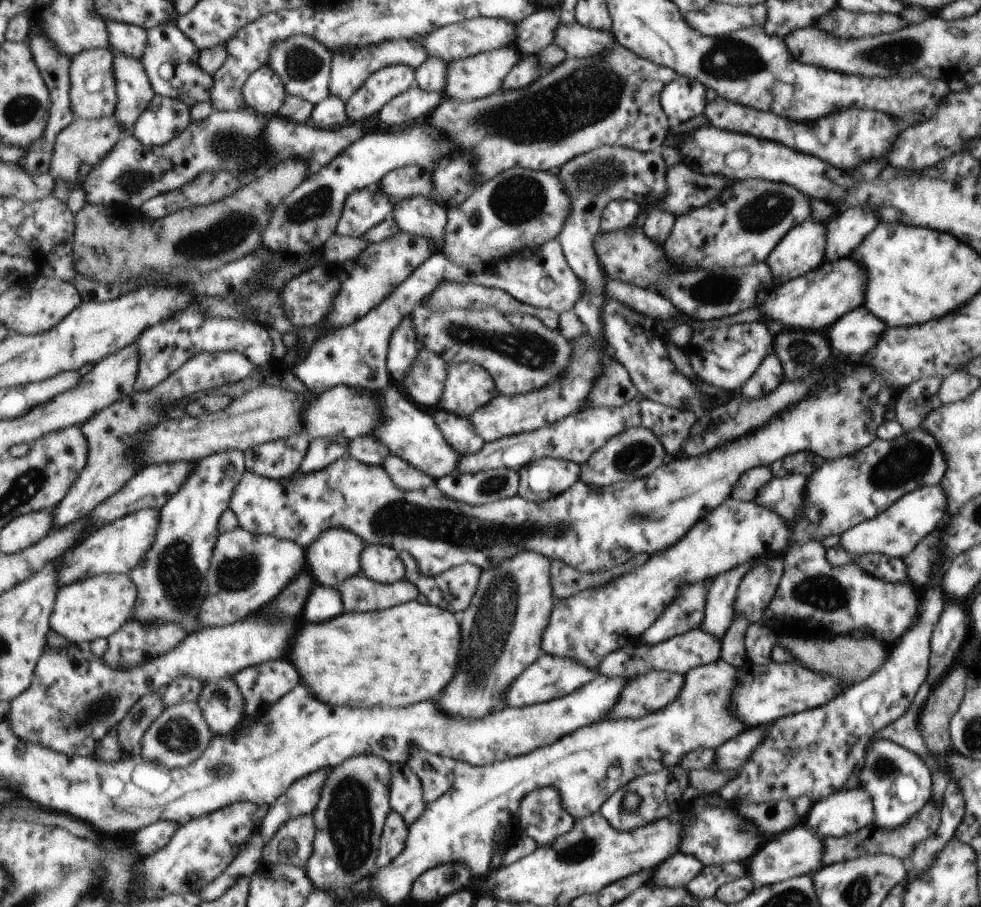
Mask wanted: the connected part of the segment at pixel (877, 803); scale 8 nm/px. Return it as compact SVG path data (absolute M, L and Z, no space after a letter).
M873 739L864 750L864 761L858 770L858 784L870 794L873 802L873 824L883 830L896 829L899 825L905 824L911 817L917 814L918 810L929 800L932 792L931 773L925 763L907 748L899 746L892 740Z

